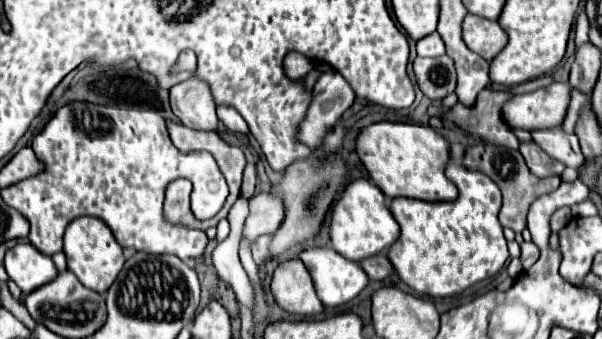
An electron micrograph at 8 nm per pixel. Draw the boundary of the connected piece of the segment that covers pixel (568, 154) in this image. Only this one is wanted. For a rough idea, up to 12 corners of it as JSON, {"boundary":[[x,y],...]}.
{"boundary":[[561,127],[529,131],[533,141],[567,167],[581,167],[579,139]]}

